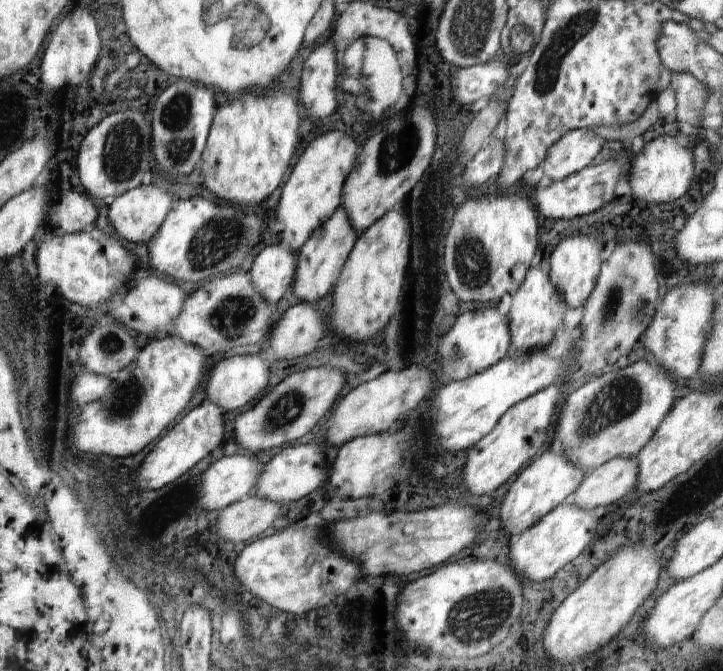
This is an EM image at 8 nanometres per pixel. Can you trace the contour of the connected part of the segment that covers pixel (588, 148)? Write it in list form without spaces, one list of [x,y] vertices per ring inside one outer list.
[[[592,127],[564,134],[539,165],[543,168],[545,182],[564,180],[588,167],[601,152],[603,144],[604,138],[598,138]]]

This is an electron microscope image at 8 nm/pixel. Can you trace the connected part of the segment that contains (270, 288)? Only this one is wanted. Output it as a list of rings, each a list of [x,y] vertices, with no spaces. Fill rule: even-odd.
[[[280,244],[270,245],[255,255],[247,274],[265,302],[276,304],[290,288],[296,265],[296,253]]]

